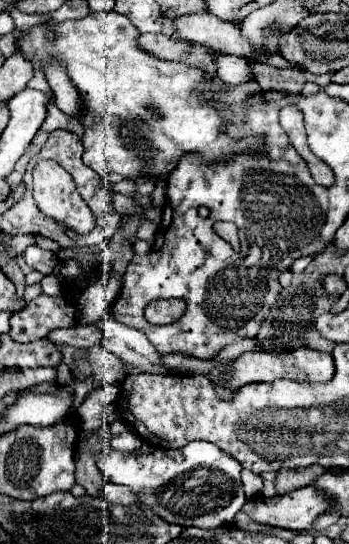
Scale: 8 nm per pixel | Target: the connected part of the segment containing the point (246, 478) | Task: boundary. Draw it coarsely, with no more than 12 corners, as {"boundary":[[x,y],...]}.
{"boundary":[[242,471],[244,493],[254,499],[262,491],[262,477]]}

